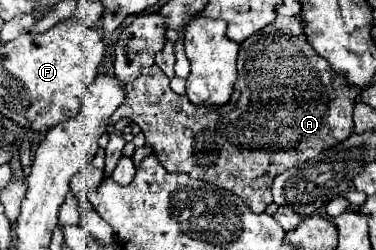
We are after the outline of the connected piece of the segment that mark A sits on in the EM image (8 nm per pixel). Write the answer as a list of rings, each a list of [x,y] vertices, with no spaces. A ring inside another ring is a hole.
[[[276,16],[272,24],[240,44],[238,80],[232,100],[222,108],[192,106],[186,96],[172,92],[170,80],[166,80],[156,64],[142,68],[140,76],[126,84],[126,90],[126,100],[110,116],[110,124],[116,124],[120,118],[132,118],[168,172],[184,172],[196,180],[224,188],[242,198],[254,212],[264,212],[270,204],[270,188],[278,174],[312,160],[352,134],[352,112],[358,96],[358,92],[350,88],[342,76],[330,72],[326,60],[310,48],[300,20],[288,16]]]

